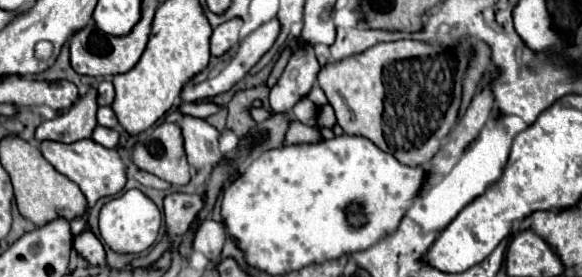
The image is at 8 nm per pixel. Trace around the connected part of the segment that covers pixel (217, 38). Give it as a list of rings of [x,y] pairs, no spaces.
[[[235,17],[235,19],[229,19],[229,21],[225,21],[225,23],[221,23],[219,27],[213,29],[211,55],[223,55],[229,47],[233,47],[239,41],[237,33],[239,33],[241,23],[243,23],[243,19]]]

